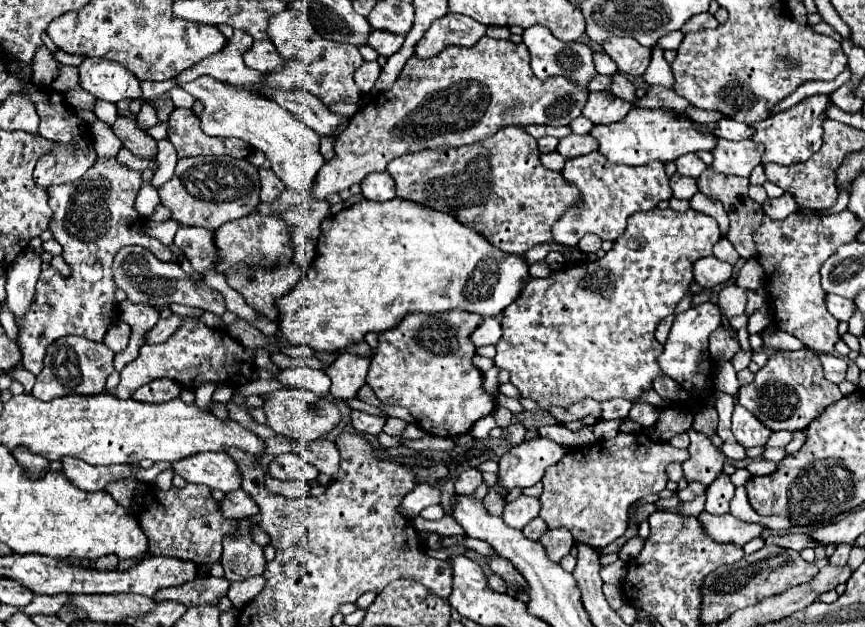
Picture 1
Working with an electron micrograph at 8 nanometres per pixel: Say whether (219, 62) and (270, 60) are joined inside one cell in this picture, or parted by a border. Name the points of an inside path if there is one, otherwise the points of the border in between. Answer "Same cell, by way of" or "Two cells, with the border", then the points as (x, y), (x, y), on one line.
Two cells, with the border (254, 40), (252, 47), (245, 50), (242, 57), (244, 63), (250, 69), (255, 69), (263, 74)

